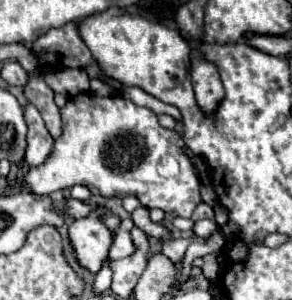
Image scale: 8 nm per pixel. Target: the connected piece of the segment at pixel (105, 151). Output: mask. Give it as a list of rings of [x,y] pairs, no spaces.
[[[80,93],[62,109],[62,135],[44,165],[30,169],[26,187],[38,195],[72,185],[84,185],[92,195],[134,195],[144,207],[158,207],[176,217],[190,217],[200,203],[200,181],[184,153],[178,131],[164,129],[154,111],[138,107],[124,97],[98,97]]]

